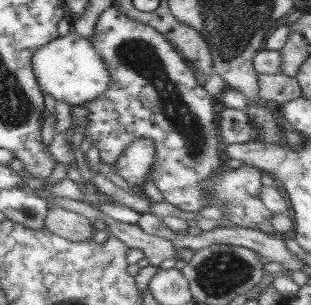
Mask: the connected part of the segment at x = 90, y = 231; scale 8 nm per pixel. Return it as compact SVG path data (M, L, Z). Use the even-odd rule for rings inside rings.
M62 207L48 208L48 215L46 214L44 225L52 233L73 242L89 240L96 232L92 221L86 216L78 215L78 213L72 211L66 211Z

